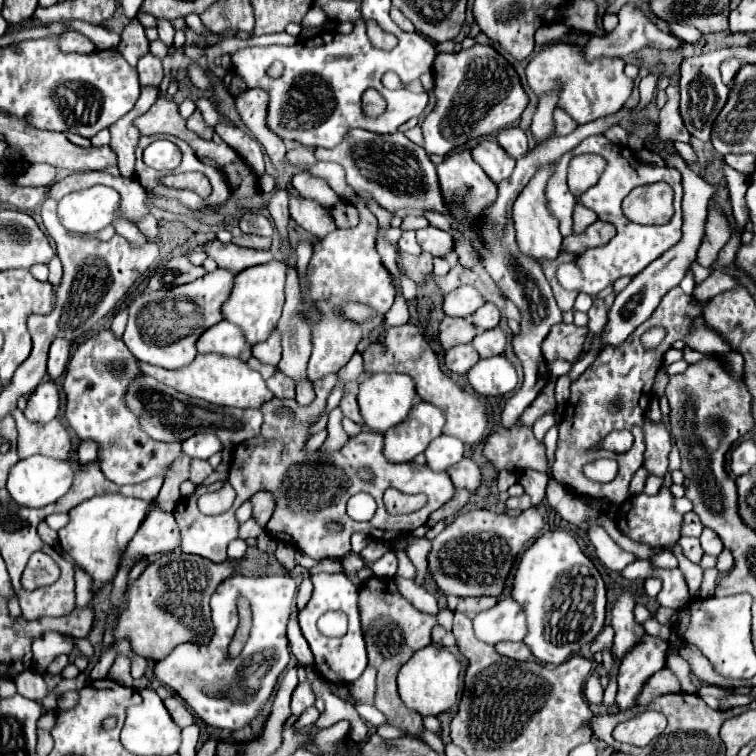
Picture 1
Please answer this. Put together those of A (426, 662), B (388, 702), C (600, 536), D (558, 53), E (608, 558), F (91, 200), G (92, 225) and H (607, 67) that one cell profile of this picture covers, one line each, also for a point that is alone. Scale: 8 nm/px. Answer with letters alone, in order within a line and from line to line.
A
B
C E
D H
F G

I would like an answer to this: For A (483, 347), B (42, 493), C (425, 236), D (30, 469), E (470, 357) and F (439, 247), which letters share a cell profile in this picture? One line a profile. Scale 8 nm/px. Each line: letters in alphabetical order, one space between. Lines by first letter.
A
B D
C F
E

